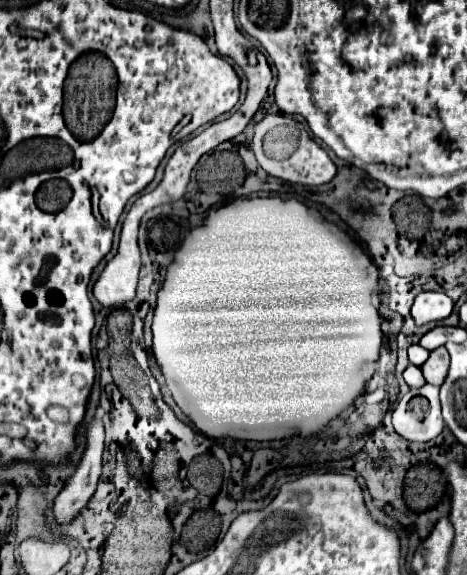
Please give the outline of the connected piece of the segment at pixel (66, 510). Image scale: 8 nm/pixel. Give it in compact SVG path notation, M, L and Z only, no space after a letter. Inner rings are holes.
M92 418L86 424L86 450L74 474L66 480L52 508L54 520L58 524L70 522L94 494L102 468L102 450L104 450L104 426L100 418Z

